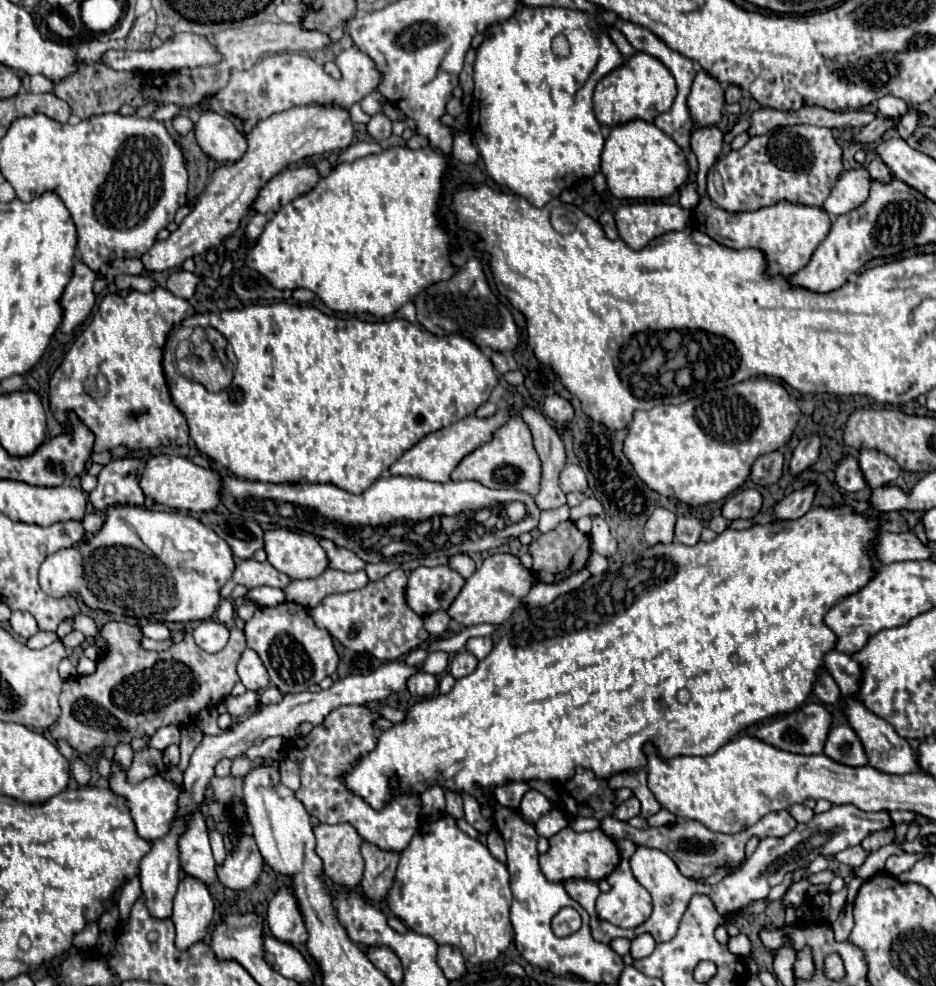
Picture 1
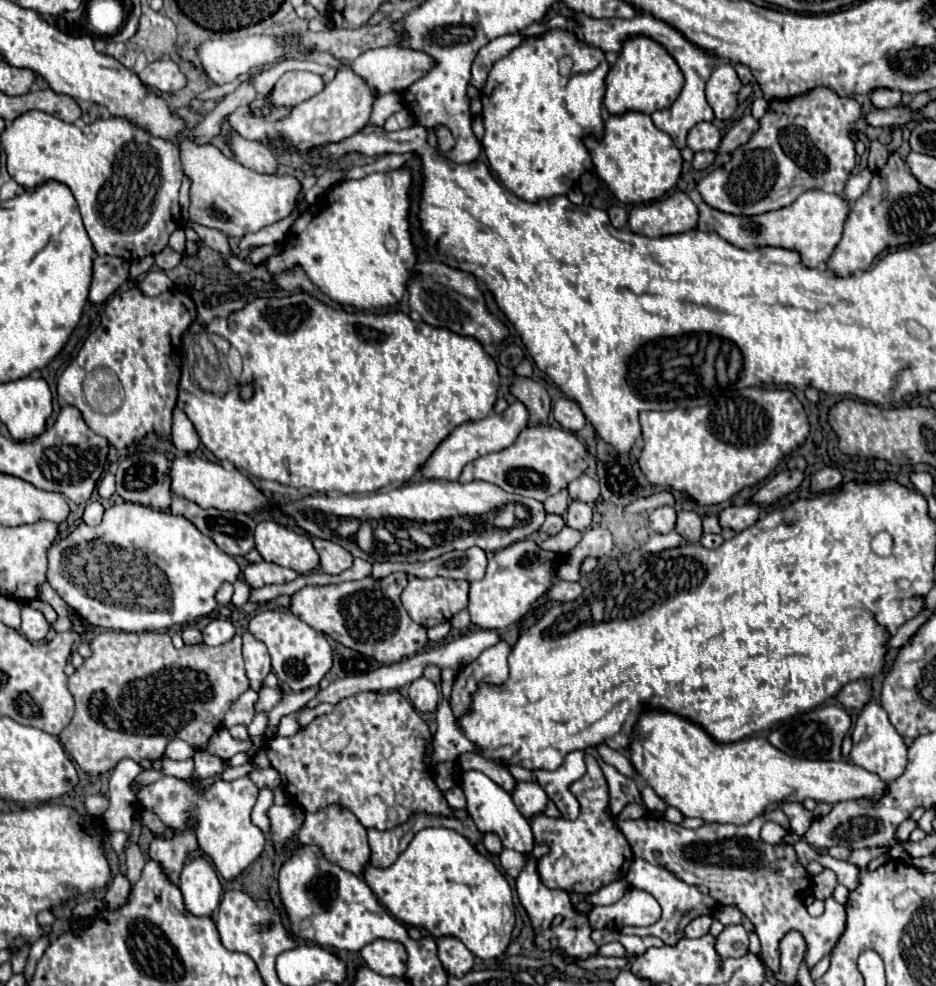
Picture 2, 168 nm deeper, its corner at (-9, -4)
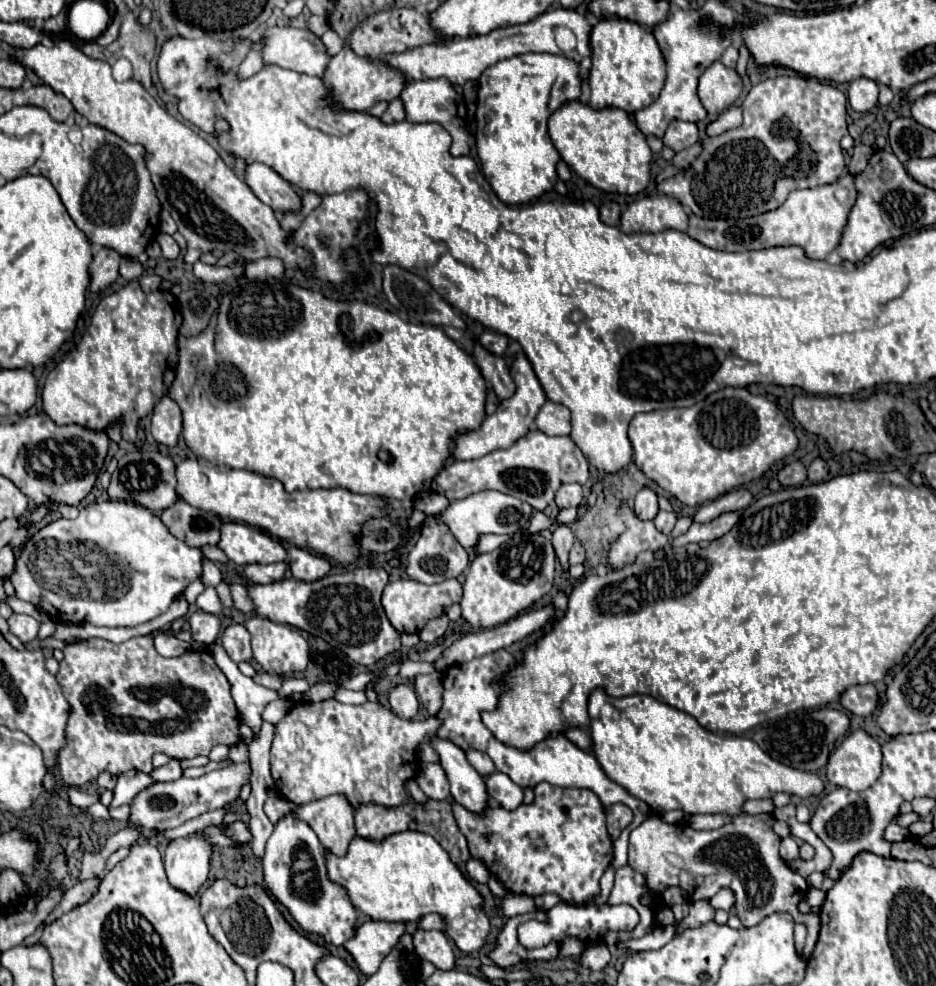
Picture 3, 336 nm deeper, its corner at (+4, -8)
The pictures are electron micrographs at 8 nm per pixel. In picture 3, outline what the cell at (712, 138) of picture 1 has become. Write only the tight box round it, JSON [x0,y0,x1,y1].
[663,120,699,152]

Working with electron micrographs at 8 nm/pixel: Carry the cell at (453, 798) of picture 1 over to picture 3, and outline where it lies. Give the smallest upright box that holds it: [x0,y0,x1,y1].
[415,764,449,800]

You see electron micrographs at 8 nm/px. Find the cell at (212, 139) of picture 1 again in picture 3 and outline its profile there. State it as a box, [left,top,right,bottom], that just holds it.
[245,162,301,212]

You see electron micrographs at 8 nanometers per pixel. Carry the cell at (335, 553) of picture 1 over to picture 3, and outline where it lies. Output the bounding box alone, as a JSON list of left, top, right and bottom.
[289,546,331,582]

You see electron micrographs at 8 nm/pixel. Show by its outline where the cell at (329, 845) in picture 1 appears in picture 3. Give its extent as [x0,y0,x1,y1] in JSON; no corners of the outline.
[293,796,355,856]

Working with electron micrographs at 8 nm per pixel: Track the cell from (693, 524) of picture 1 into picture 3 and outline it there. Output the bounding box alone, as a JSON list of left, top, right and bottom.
[655,510,677,536]

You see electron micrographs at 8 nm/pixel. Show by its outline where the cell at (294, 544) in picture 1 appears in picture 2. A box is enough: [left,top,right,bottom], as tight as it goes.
[254,520,318,574]

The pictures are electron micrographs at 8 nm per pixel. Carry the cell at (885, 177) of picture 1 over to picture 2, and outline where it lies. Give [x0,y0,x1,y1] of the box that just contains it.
[868,140,888,172]

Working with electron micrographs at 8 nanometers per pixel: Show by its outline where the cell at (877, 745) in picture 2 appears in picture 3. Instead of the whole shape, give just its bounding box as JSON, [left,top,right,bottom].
[827,728,881,790]

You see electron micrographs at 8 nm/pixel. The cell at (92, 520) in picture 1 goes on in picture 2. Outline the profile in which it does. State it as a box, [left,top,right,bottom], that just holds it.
[82,502,104,526]

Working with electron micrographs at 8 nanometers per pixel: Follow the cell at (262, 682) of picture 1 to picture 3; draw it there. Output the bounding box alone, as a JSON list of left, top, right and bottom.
[221,624,253,664]

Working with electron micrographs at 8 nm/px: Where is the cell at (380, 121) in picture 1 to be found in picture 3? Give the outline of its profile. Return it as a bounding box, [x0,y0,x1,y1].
[381,98,405,124]

